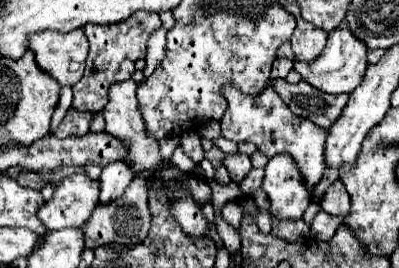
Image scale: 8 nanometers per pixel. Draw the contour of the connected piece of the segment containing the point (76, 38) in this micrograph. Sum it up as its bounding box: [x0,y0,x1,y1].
[26,30,88,86]

